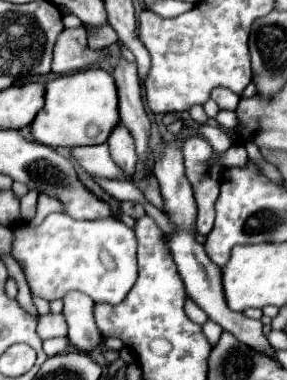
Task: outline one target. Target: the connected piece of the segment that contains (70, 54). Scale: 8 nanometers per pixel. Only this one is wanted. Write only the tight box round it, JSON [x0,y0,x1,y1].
[51,27,103,73]

